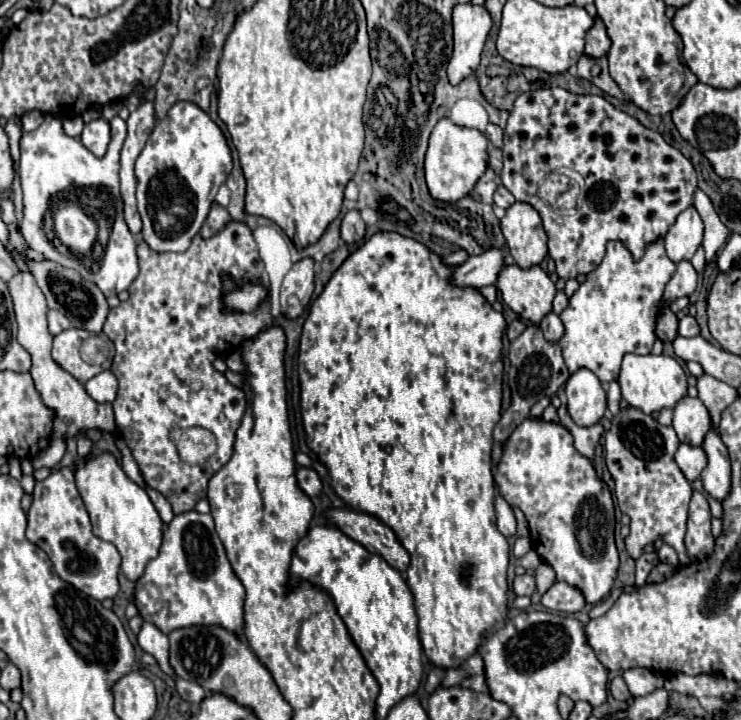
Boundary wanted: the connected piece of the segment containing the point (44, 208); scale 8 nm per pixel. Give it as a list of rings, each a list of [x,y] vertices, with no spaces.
[[[46,115],[38,129],[20,139],[20,179],[24,191],[22,235],[26,243],[46,259],[68,269],[78,269],[106,297],[126,291],[138,275],[136,237],[126,229],[118,183],[126,121],[114,117],[109,123],[114,137],[104,157],[96,157],[80,141],[68,137],[60,117]]]

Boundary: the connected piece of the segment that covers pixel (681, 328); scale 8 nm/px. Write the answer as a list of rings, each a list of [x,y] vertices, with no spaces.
[[[684,315],[684,317],[678,321],[678,333],[680,333],[682,337],[694,337],[694,335],[698,335],[700,329],[698,329],[696,319],[694,319],[692,315]]]

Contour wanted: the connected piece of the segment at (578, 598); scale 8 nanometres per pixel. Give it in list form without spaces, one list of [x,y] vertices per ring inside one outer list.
[[[554,583],[540,599],[540,603],[550,609],[550,611],[558,611],[558,613],[578,613],[584,609],[584,597],[578,589],[566,585],[566,583]]]

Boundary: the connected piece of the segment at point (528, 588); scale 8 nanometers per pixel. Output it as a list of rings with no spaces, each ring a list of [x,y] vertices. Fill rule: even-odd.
[[[532,575],[516,577],[512,583],[512,589],[516,595],[532,595],[534,593],[534,577]]]

